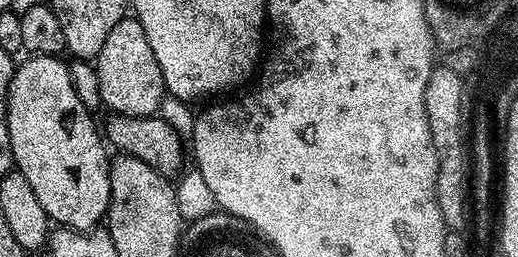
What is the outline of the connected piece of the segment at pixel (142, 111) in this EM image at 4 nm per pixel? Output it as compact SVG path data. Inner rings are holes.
M135 18L121 20L107 34L107 42L103 42L103 50L99 50L95 67L99 74L99 90L101 103L113 114L123 116L152 116L166 99L163 74L159 70L159 62L155 62L155 54L151 54L151 42L147 42L147 34L143 34L143 26Z

